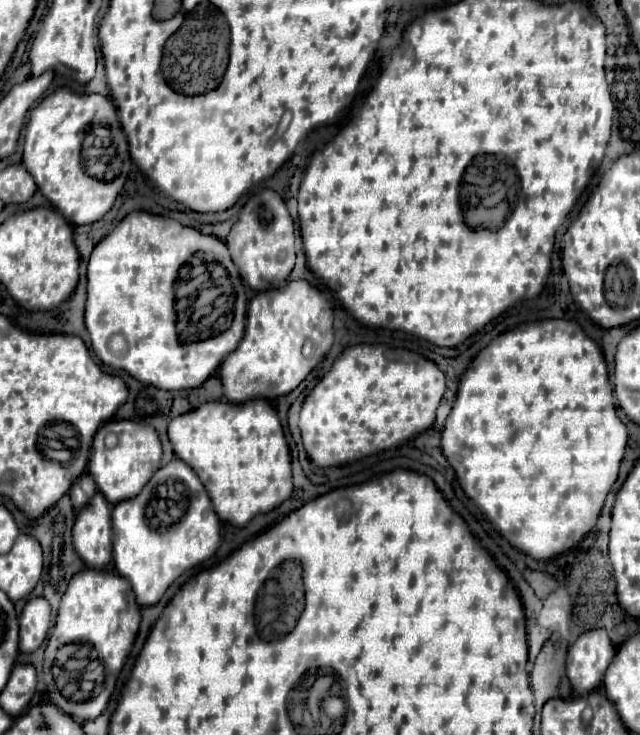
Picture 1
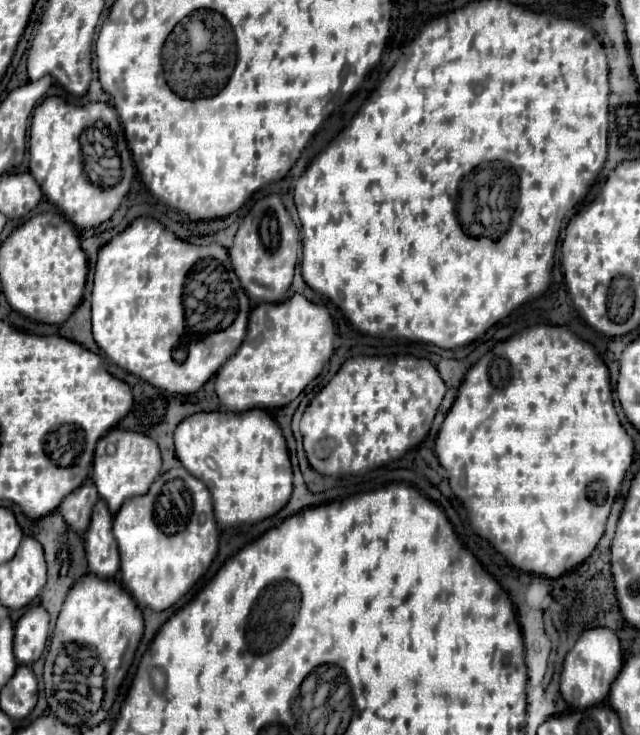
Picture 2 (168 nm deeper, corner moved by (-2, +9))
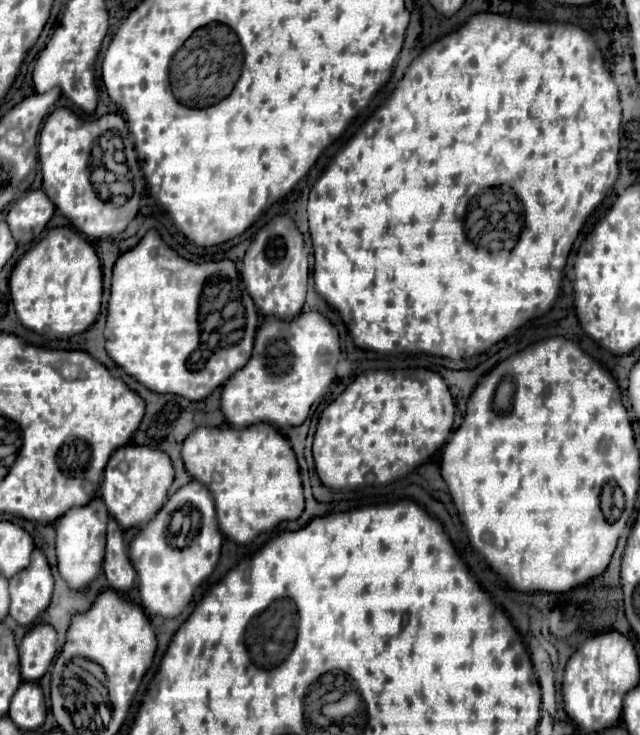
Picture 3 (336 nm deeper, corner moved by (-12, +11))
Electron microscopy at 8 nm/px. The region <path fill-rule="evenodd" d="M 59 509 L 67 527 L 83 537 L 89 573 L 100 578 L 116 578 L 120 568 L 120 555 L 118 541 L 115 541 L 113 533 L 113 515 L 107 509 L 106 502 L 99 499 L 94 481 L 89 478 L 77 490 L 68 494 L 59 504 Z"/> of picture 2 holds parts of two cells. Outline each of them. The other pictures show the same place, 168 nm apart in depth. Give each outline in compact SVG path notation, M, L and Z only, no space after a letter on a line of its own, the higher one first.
M90 478L77 490L68 494L59 504L63 521L66 521L67 527L82 536L85 530L89 529L90 517L98 499L98 490L95 489L94 481Z
M96 501L89 529L82 537L89 573L100 578L116 578L120 568L119 548L113 533L113 515L105 501Z

